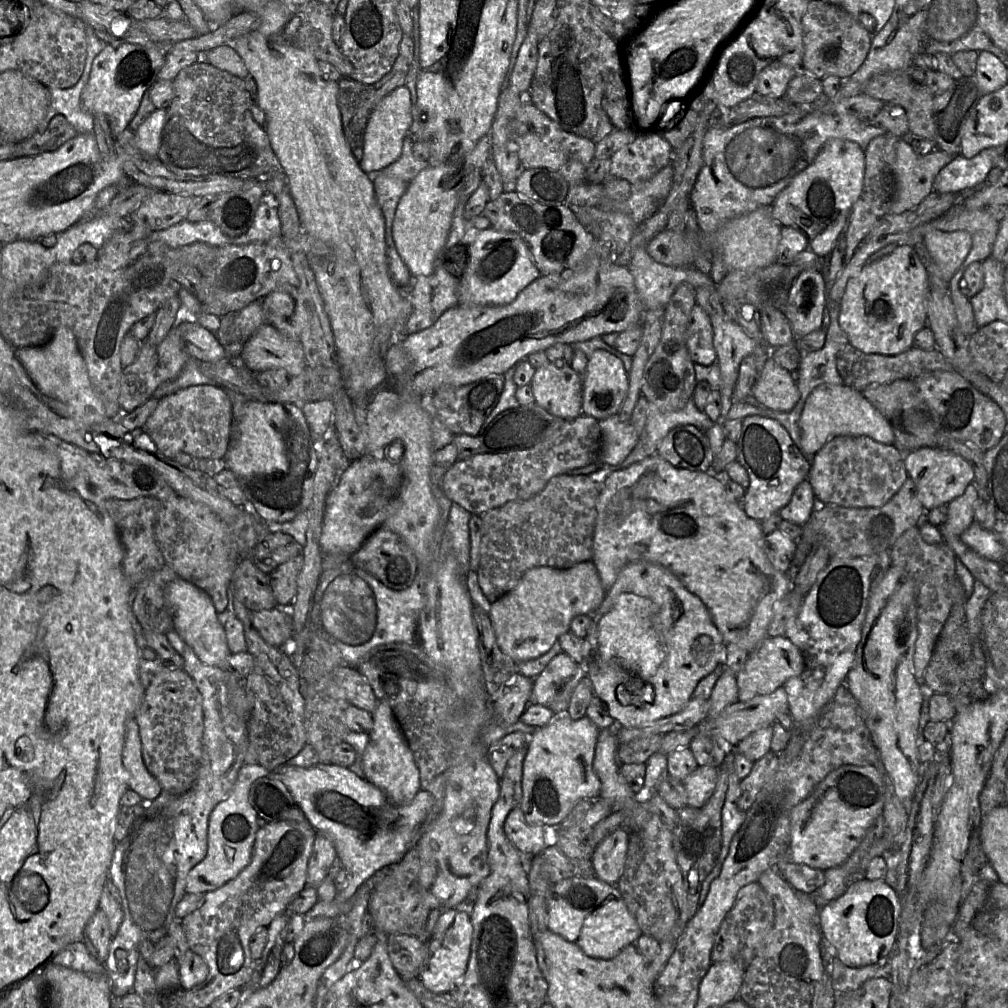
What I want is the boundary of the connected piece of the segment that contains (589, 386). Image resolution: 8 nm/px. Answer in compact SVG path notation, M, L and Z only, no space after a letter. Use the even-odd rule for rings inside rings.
M595 350L582 376L582 413L598 421L618 414L626 398L629 375L623 362L605 350Z

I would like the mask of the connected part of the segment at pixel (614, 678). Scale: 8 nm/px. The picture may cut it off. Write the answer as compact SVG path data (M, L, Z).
M634 561L621 569L613 586L605 592L602 603L591 614L591 625L585 640L586 675L592 683L594 695L607 703L608 712L615 720L615 728L619 726L626 728L644 727L680 712L692 699L698 683L721 663L725 651L723 636L703 601L690 592L668 568L648 561Z

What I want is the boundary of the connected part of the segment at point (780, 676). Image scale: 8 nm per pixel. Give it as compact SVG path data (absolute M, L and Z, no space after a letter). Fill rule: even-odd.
M786 636L768 637L749 653L744 668L736 676L739 700L748 701L757 696L771 694L783 687L790 678L799 676L804 669L803 654L793 642Z

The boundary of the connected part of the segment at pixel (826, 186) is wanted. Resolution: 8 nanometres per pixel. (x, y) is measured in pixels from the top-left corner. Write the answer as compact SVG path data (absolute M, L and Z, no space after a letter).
M832 138L815 160L783 189L770 205L773 218L782 226L803 232L809 241L808 249L819 257L828 256L846 224L854 203L859 198L864 182L865 153L856 142Z

